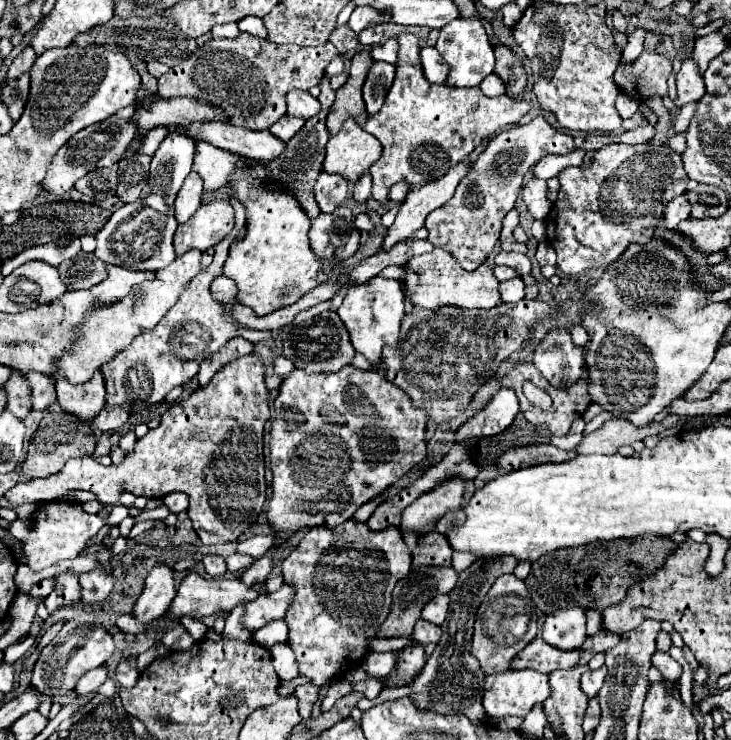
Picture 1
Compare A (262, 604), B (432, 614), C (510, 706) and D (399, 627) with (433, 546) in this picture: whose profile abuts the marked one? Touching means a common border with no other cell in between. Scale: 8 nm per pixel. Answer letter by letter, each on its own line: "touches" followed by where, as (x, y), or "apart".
A: apart
B: apart
C: apart
D: touches (431, 564)

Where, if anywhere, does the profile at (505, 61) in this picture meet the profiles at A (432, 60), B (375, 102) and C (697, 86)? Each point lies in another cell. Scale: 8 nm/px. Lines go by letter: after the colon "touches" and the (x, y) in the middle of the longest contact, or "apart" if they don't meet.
A: apart
B: apart
C: apart

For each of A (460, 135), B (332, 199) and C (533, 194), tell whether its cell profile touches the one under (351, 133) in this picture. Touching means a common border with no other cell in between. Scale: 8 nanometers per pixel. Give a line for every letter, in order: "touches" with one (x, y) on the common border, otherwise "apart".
A: touches (380, 144)
B: touches (338, 173)
C: apart

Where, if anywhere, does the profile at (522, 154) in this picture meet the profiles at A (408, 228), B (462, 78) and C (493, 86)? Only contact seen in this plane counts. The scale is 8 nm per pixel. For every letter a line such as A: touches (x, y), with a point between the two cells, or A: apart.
A: touches (447, 200)
B: apart
C: apart

